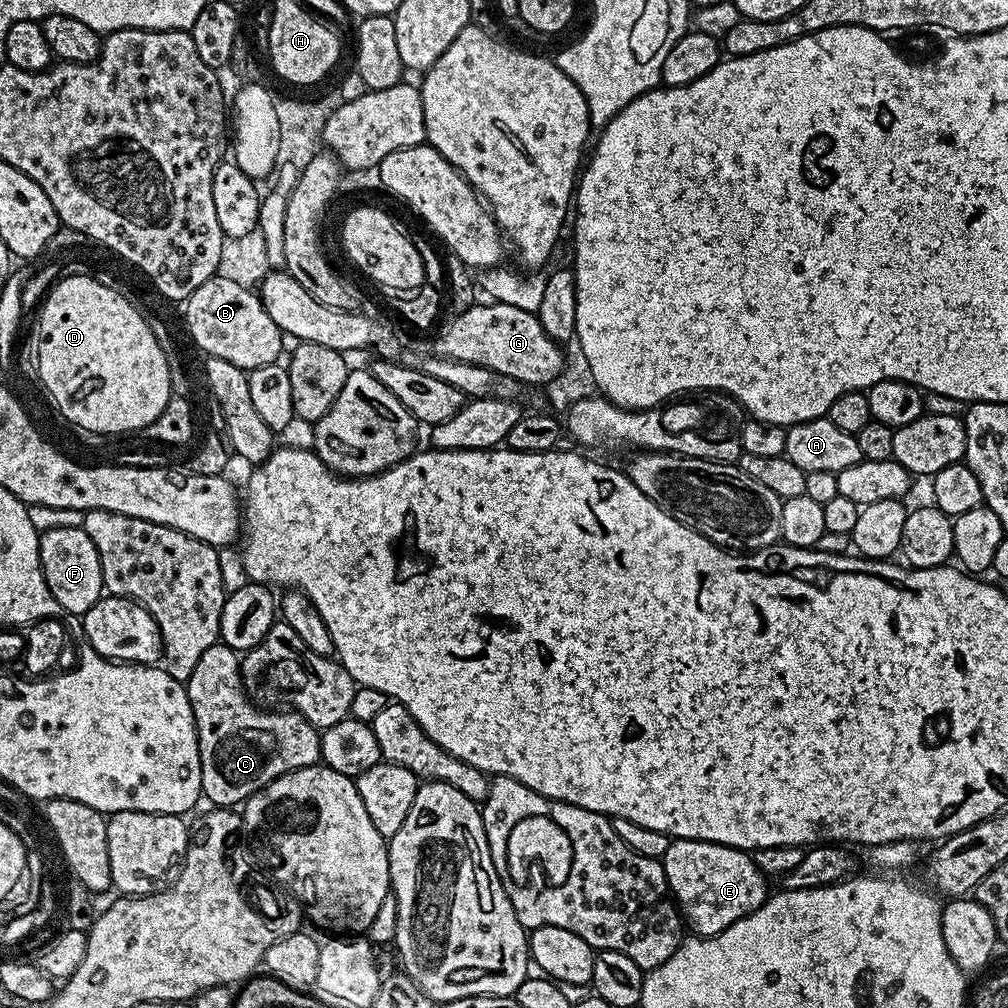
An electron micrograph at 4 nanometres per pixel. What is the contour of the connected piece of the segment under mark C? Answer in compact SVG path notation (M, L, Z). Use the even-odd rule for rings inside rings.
M223 642L210 646L210 650L202 654L202 659L198 661L198 666L194 666L194 674L190 674L186 687L196 723L196 737L202 762L200 791L203 799L209 800L209 805L243 805L254 793L262 791L267 784L274 782L274 778L321 763L320 732L299 712L256 707L244 690L238 654L233 648L227 648Z

